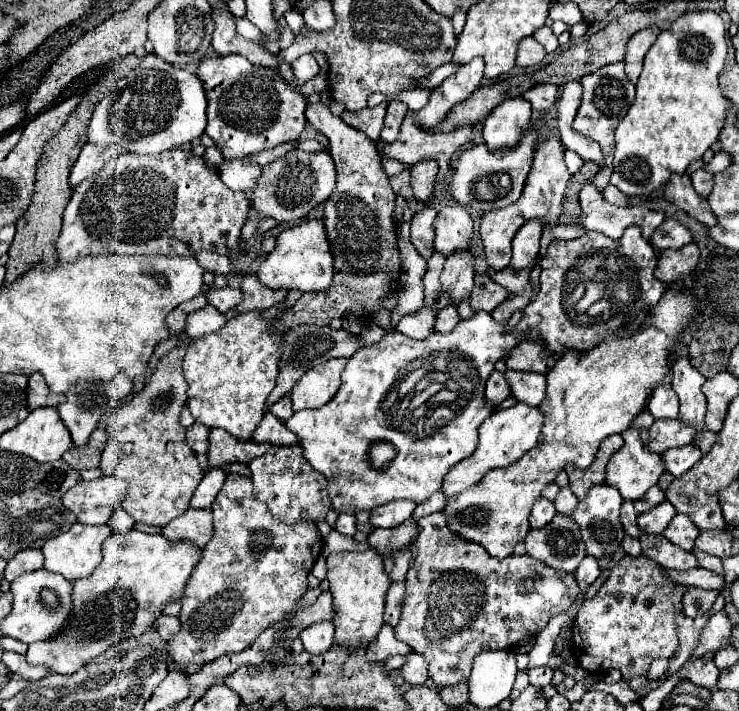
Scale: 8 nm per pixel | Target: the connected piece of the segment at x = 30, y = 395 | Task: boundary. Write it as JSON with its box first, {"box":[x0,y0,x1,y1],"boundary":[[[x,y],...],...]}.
{"box":[27,374,65,410],"boundary":[[[31,374],[29,376],[29,386],[27,386],[27,408],[35,410],[41,406],[59,406],[65,402],[65,394],[55,394],[51,388],[45,384],[45,378],[41,374]]]}

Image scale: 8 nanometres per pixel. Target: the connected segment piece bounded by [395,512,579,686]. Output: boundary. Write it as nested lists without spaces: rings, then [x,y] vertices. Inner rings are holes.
[[[433,512],[417,522],[417,536],[411,542],[411,554],[413,560],[405,580],[407,592],[401,620],[395,626],[395,636],[409,644],[411,650],[425,656],[429,676],[437,686],[451,686],[467,680],[477,654],[487,650],[511,650],[523,636],[539,634],[549,618],[567,610],[579,594],[573,573],[547,568],[531,556],[507,556],[503,560],[491,558],[479,544],[465,542],[451,534],[441,512]]]

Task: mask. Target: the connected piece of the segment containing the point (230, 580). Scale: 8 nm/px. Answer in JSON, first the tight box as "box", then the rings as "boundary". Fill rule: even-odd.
{"box":[169,472,323,664],"boundary":[[[235,472],[227,474],[227,480],[211,506],[211,514],[215,534],[201,552],[201,560],[185,586],[181,598],[183,608],[179,614],[183,628],[169,640],[169,652],[179,664],[207,664],[219,656],[241,652],[253,644],[265,628],[293,612],[301,602],[301,596],[307,592],[307,574],[323,548],[323,536],[313,522],[303,520],[297,524],[285,524],[277,520],[277,516],[253,496],[251,480]]]}

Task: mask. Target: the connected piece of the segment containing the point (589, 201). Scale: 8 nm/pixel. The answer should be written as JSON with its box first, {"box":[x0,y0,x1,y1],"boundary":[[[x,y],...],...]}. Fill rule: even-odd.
{"box":[577,180,665,240],"boundary":[[[589,180],[579,194],[581,214],[577,224],[589,232],[601,232],[613,240],[621,238],[625,228],[637,224],[643,230],[643,238],[649,238],[653,230],[665,220],[663,212],[655,212],[643,206],[613,206]]]}

